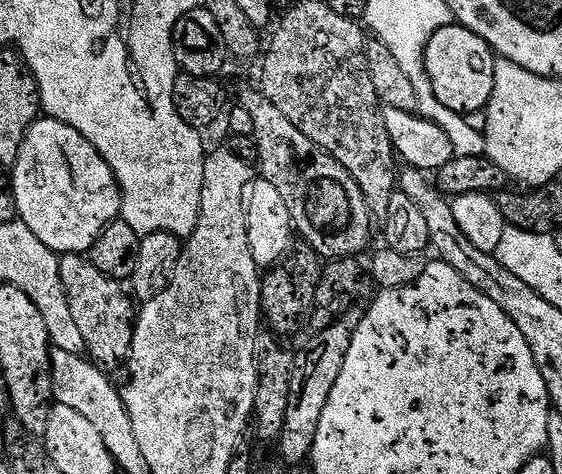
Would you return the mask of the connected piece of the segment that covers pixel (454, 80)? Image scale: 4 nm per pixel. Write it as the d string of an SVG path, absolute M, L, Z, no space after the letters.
M458 23L441 27L441 31L437 31L425 47L425 67L433 95L437 95L437 99L445 103L449 111L464 115L482 114L486 110L495 86L496 60L495 50L488 47L481 35Z

